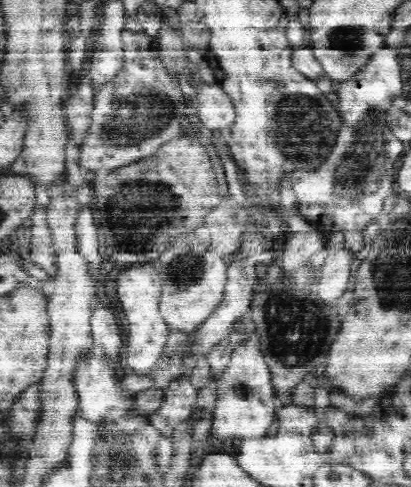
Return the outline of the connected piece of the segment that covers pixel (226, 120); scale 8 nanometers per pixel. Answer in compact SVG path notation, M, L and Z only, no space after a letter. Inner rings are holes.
M203 83L197 91L200 120L208 128L222 128L235 121L235 104L220 84Z

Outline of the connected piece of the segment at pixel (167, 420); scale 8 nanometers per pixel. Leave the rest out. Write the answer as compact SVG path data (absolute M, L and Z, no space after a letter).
M178 376L165 390L165 397L158 410L149 413L150 421L162 433L158 460L162 460L162 468L170 466L173 454L173 434L180 422L187 420L195 413L195 402L198 389L190 382L188 376Z

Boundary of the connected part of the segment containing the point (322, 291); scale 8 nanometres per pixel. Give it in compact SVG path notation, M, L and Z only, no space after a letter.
M343 247L340 250L334 250L325 258L322 282L316 291L328 304L333 304L335 299L346 292L355 256L352 250Z

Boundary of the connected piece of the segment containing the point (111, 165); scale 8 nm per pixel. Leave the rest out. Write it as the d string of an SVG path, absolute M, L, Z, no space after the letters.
M127 27L120 36L122 43L122 66L118 74L105 84L97 94L91 112L92 124L88 129L84 146L81 148L80 166L94 172L108 172L112 169L131 164L145 156L152 155L174 138L181 136L182 117L188 111L180 85L168 71L164 70L159 55L159 41L144 32L130 31Z

